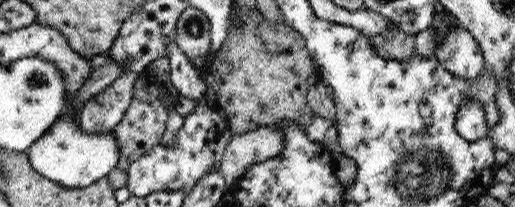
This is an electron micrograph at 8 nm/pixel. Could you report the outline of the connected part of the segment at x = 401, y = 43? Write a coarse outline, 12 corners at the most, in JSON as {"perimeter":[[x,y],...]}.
{"perimeter":[[385,31],[371,38],[379,57],[402,62],[415,56],[415,35]]}

